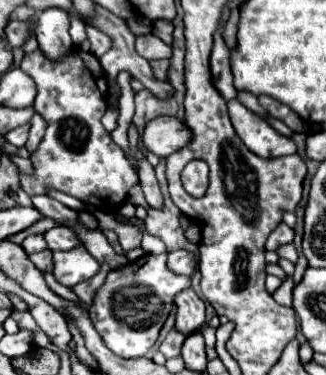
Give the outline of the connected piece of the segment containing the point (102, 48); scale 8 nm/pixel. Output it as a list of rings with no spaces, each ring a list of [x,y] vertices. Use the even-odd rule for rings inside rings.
[[[86,22],[86,34],[90,40],[90,52],[100,58],[102,54],[106,54],[112,48],[112,38],[108,38],[108,34],[104,34],[102,30],[96,30],[96,26],[92,26],[92,22]]]

